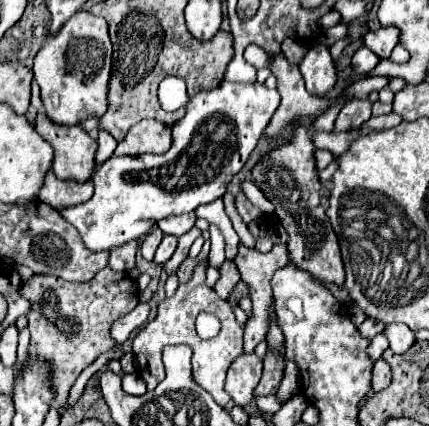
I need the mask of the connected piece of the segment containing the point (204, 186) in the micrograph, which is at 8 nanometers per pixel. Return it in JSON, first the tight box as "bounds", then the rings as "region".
{"bounds":[60,76,280,251],"region":[[[175,76],[165,77],[159,84],[158,98],[161,107],[173,112],[180,107],[188,109],[186,115],[174,123],[174,141],[170,151],[164,155],[124,155],[110,157],[104,161],[92,175],[94,195],[90,201],[62,209],[60,213],[80,231],[84,245],[90,251],[112,251],[130,241],[140,241],[160,219],[170,215],[182,215],[194,211],[198,205],[210,203],[224,195],[230,179],[244,167],[250,151],[256,147],[264,127],[280,105],[280,93],[276,89],[268,89],[266,85],[236,85],[222,81],[220,87],[210,91],[200,91],[196,97],[188,101],[186,83]]]}

